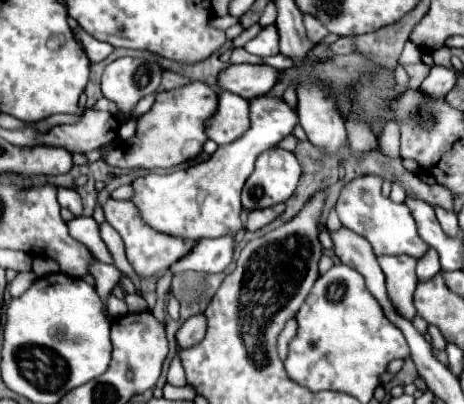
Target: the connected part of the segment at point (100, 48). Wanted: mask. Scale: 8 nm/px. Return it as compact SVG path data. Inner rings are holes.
M68 18L68 26L72 28L74 38L82 44L82 48L84 48L84 52L86 52L90 64L102 62L102 60L104 60L104 58L114 50L110 44L106 44L106 42L98 42L98 40L94 40L92 36L88 36L88 34L86 34L78 24L76 24L76 20Z

